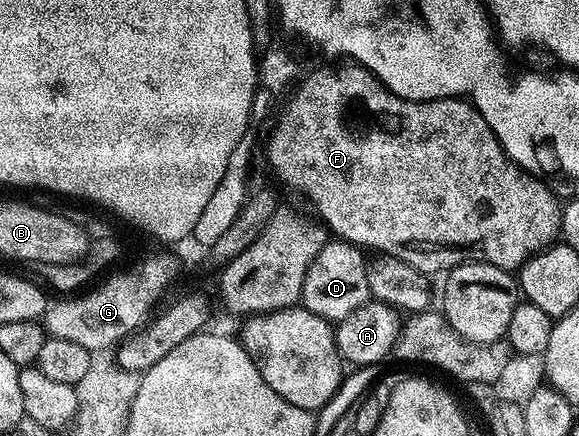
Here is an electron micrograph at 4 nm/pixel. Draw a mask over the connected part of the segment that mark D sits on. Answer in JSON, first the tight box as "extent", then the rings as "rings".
{"extent":[302,241,373,321],"rings":[[[329,241],[318,253],[305,275],[302,306],[313,311],[318,317],[329,321],[339,321],[365,307],[373,298],[368,274],[370,263],[364,260],[365,252],[361,248],[343,241]]]}

